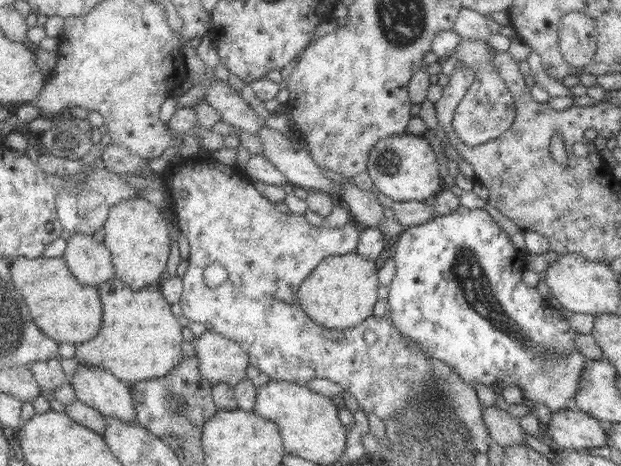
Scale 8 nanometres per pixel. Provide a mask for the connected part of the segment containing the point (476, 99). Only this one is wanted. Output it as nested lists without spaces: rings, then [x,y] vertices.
[[[461,39],[454,53],[457,54],[458,62],[475,70],[475,80],[456,108],[456,115],[452,123],[453,131],[464,145],[483,145],[489,140],[498,138],[511,127],[516,116],[515,101],[498,68],[494,67],[495,50],[488,43],[478,39]]]

